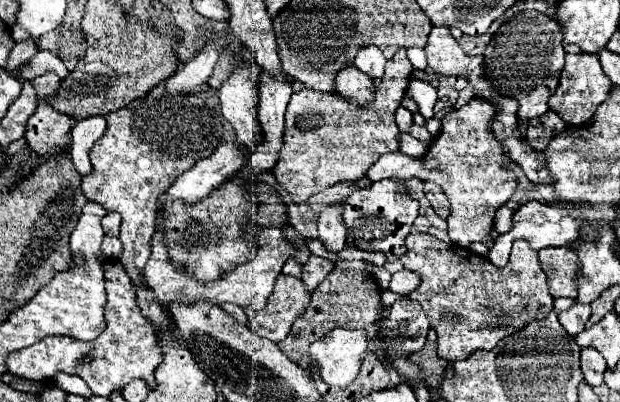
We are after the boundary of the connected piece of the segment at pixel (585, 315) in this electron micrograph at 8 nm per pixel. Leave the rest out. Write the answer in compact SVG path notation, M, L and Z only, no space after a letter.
M575 303L571 309L559 313L559 323L563 325L563 329L575 337L577 333L581 333L585 329L585 323L589 321L589 315L591 315L591 309L589 305L585 303Z

